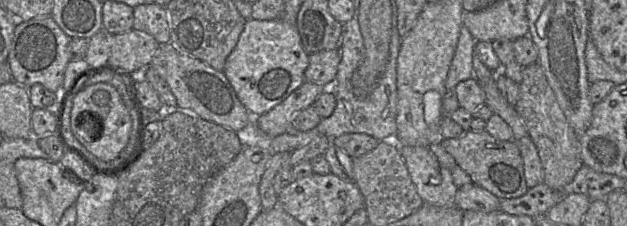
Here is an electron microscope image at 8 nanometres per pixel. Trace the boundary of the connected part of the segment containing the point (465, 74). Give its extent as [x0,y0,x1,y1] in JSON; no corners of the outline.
[445,25,476,91]

